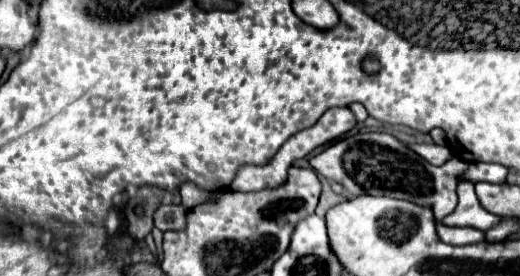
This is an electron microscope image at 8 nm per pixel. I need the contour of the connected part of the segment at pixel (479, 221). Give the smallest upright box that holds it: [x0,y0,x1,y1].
[442,180,504,230]

